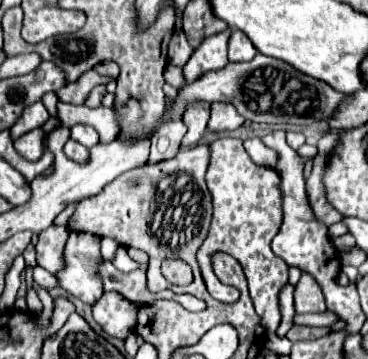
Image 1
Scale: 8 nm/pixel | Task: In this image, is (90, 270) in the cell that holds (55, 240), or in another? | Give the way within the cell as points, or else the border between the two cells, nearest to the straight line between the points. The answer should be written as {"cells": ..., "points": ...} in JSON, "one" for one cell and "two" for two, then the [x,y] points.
{"cells":"two","points":[[57,275],[59,273],[63,273],[64,268],[66,267],[64,252],[69,238],[68,232]]}

